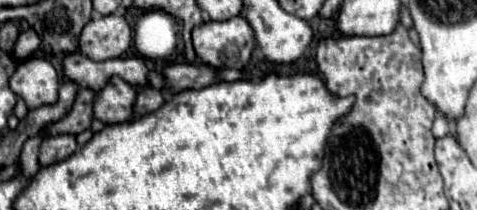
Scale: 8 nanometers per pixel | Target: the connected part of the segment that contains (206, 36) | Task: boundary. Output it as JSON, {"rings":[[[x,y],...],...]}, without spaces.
{"rings":[[[244,17],[208,21],[192,29],[196,55],[214,69],[242,69],[254,49],[254,31]]]}

